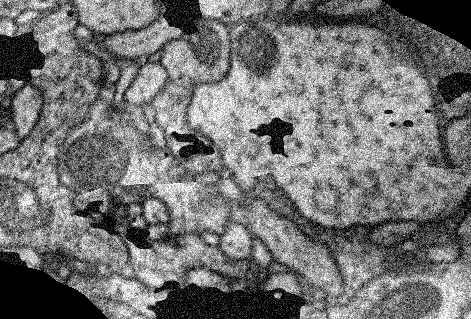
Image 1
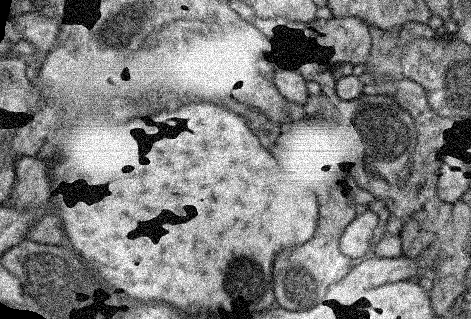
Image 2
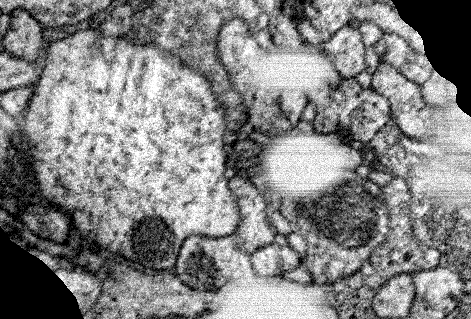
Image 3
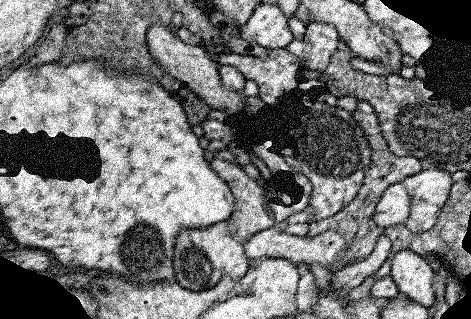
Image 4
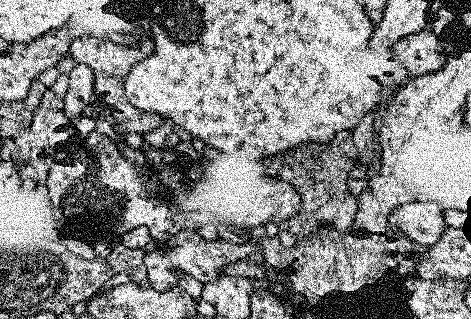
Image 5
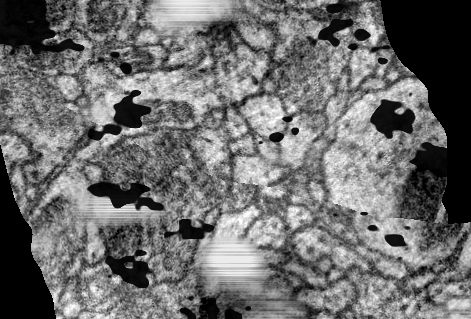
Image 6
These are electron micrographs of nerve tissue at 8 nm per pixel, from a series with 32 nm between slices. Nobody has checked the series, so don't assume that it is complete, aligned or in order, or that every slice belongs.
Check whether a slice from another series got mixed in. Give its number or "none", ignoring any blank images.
6

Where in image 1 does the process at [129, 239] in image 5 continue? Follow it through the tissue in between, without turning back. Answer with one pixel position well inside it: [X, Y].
[155, 212]

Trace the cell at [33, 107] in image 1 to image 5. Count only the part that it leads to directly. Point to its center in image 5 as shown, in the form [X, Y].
[2, 187]

